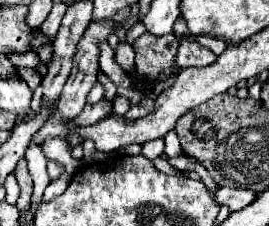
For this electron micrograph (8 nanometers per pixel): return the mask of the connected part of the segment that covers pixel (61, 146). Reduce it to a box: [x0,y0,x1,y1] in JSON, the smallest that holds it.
[43,138,79,174]

